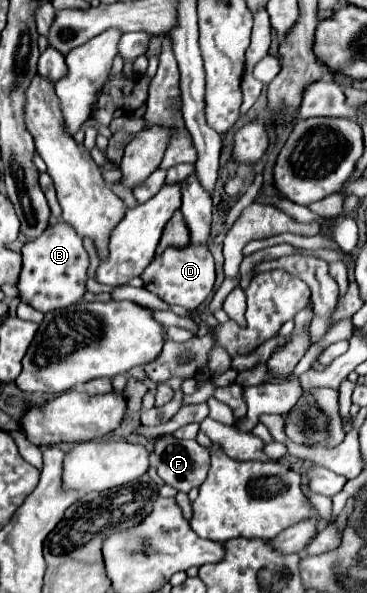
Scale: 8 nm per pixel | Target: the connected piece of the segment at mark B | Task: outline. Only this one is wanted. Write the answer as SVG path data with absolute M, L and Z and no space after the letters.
M63 221L55 227L47 227L41 237L29 241L21 249L23 269L19 275L19 299L43 313L69 307L83 299L87 291L87 267L89 255L81 237Z

